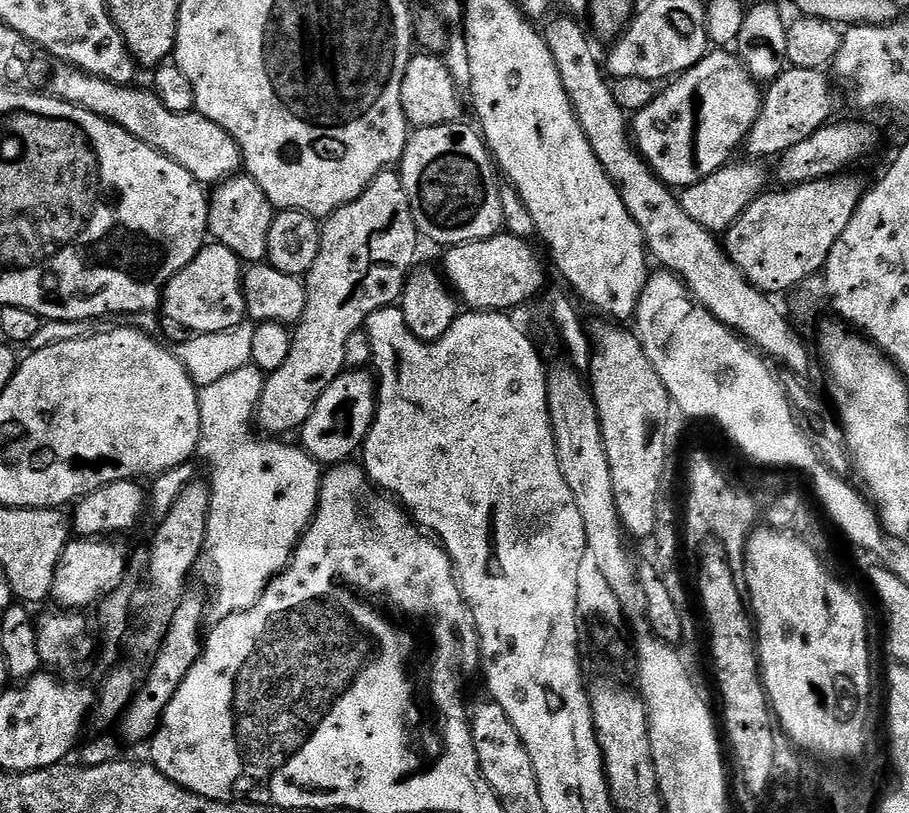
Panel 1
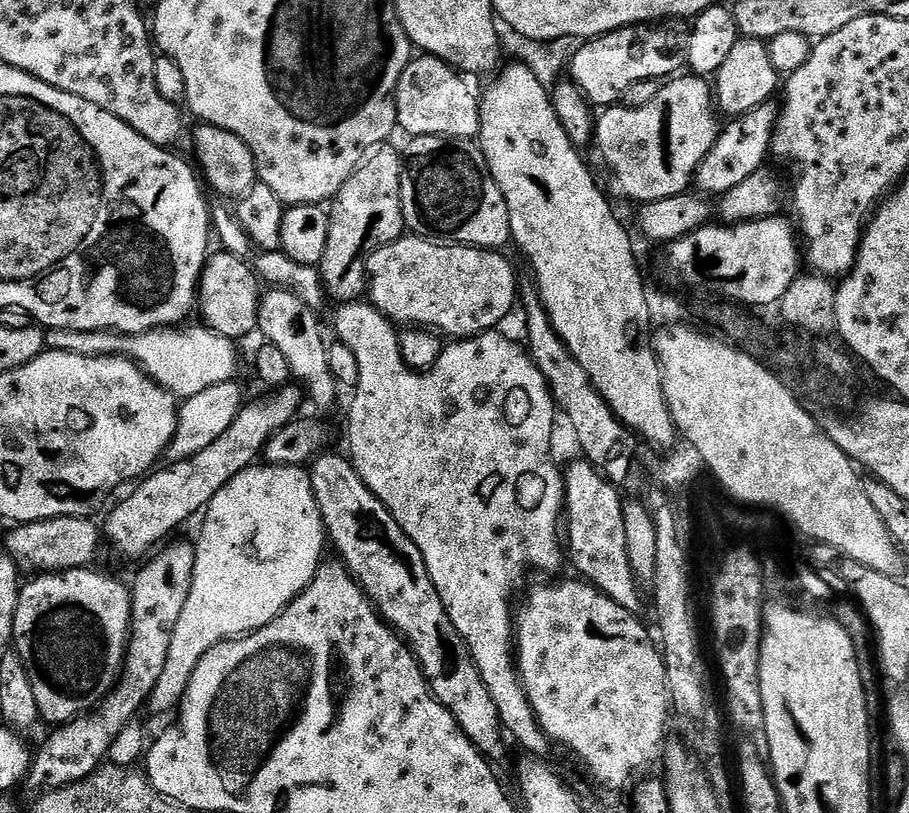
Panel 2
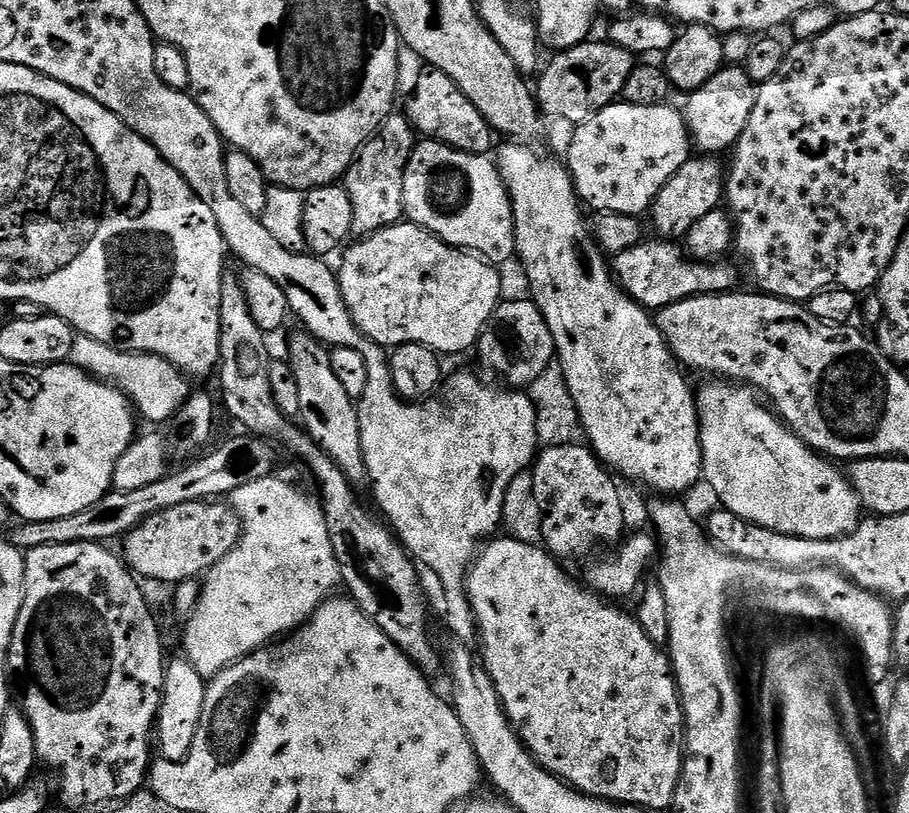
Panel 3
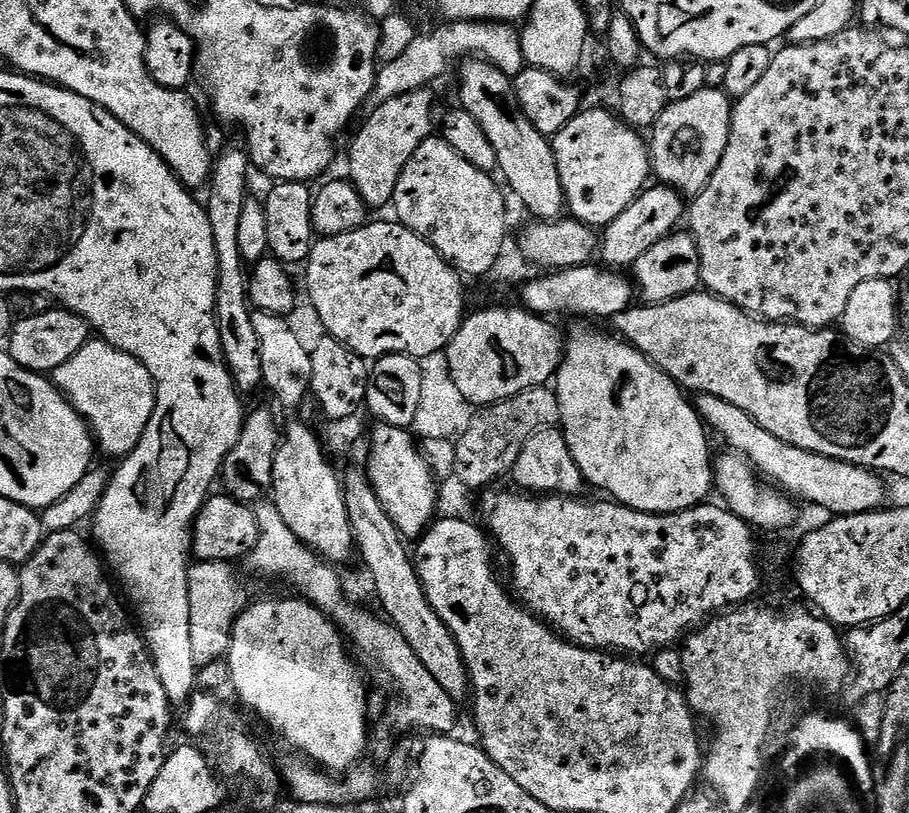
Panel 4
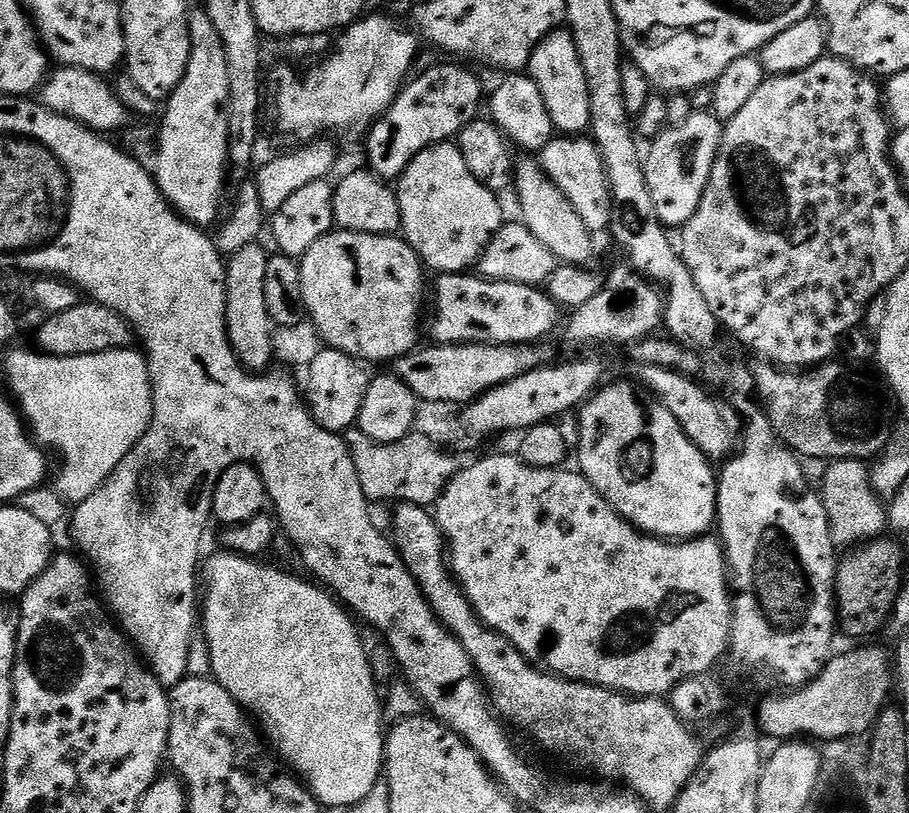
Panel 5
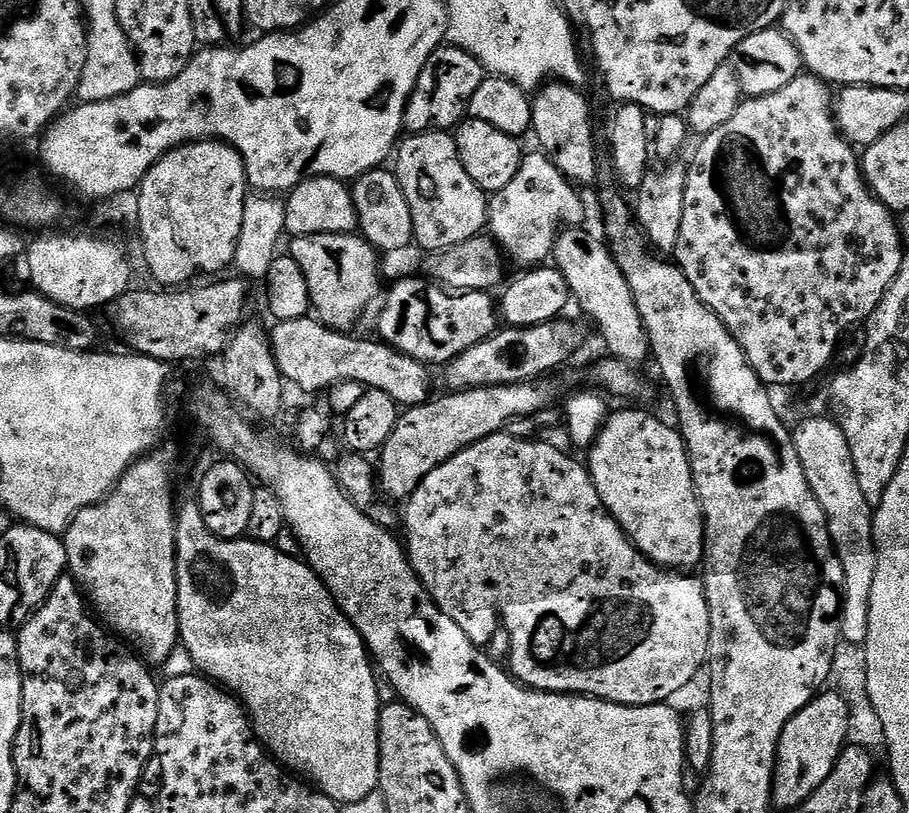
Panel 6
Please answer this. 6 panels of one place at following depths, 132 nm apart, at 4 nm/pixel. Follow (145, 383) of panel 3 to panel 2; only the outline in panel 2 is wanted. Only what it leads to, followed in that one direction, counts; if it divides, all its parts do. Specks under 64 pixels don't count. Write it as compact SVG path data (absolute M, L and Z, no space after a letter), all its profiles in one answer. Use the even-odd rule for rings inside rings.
M207 326L155 328L142 334L125 336L122 332L79 332L54 328L45 331L44 346L50 352L69 352L83 356L122 356L140 365L157 384L167 388L181 401L189 400L210 386L227 384L236 372L237 341L213 332Z

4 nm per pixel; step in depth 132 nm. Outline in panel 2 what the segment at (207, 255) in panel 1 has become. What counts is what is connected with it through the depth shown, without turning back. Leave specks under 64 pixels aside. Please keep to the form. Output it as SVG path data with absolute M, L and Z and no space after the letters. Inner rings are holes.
M217 250L213 251L211 255L209 255L208 261L204 264L204 273L200 275L200 286L198 289L198 316L200 312L200 316L205 325L211 328L213 332L217 332L218 334L222 334L226 338L230 338L231 340L235 340L237 342L243 341L243 336L248 336L251 332L254 332L258 327L258 305L260 303L260 297L262 295L262 288L259 288L258 283L260 283L259 277L257 273L254 271L253 265L249 263L247 259L243 256L236 256L233 253L227 252L225 250Z

